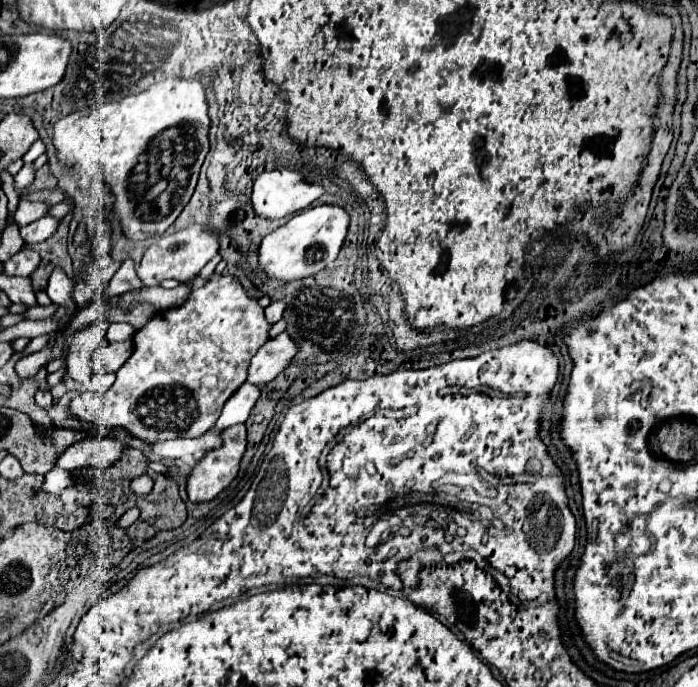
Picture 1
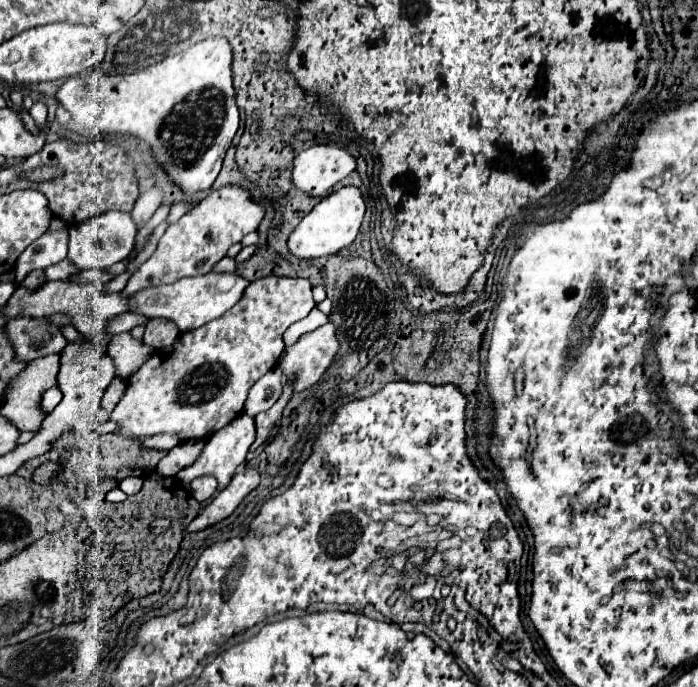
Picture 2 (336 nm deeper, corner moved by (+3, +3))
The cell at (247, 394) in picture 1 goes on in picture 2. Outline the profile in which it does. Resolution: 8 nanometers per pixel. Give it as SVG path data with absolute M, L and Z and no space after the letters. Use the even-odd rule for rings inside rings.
M273 368L251 386L243 412L249 416L257 416L259 412L269 410L279 400L281 392L283 392L281 372L279 372L279 368Z

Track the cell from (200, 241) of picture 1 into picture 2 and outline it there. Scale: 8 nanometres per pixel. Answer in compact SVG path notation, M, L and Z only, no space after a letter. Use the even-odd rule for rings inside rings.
M223 186L195 204L185 216L181 216L175 224L171 224L163 238L157 244L157 250L151 258L139 266L139 270L129 278L127 286L121 290L121 296L135 294L147 286L171 284L185 276L199 276L211 272L213 264L219 262L231 244L241 242L241 238L249 232L255 232L261 218L263 206L255 204L249 198L249 192L237 186Z

